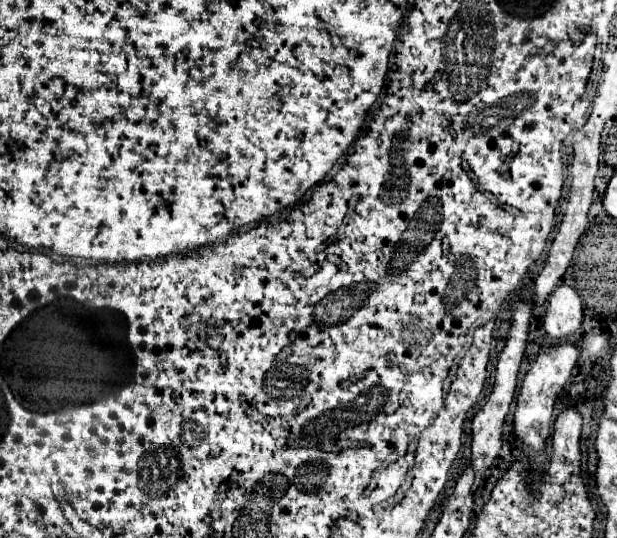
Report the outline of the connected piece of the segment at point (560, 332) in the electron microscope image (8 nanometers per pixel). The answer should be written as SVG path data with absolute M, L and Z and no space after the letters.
M559 285L547 299L545 331L555 339L571 339L583 325L583 303L569 285Z

